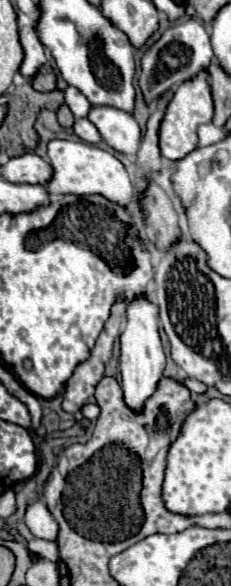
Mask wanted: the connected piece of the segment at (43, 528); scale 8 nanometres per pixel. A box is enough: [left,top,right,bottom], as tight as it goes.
[25,502,57,542]

